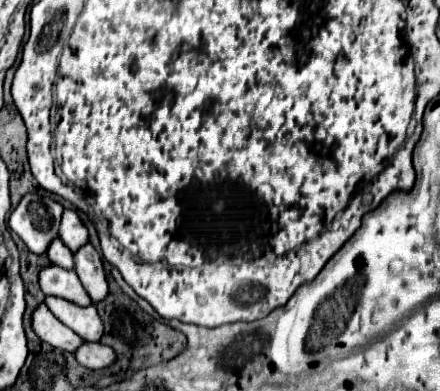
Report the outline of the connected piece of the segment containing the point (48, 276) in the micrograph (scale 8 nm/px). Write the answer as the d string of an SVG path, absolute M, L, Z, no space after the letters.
M48 266L40 272L40 288L46 296L64 298L78 306L92 304L84 286L80 286L80 278L76 278L76 272L64 270L60 266Z

